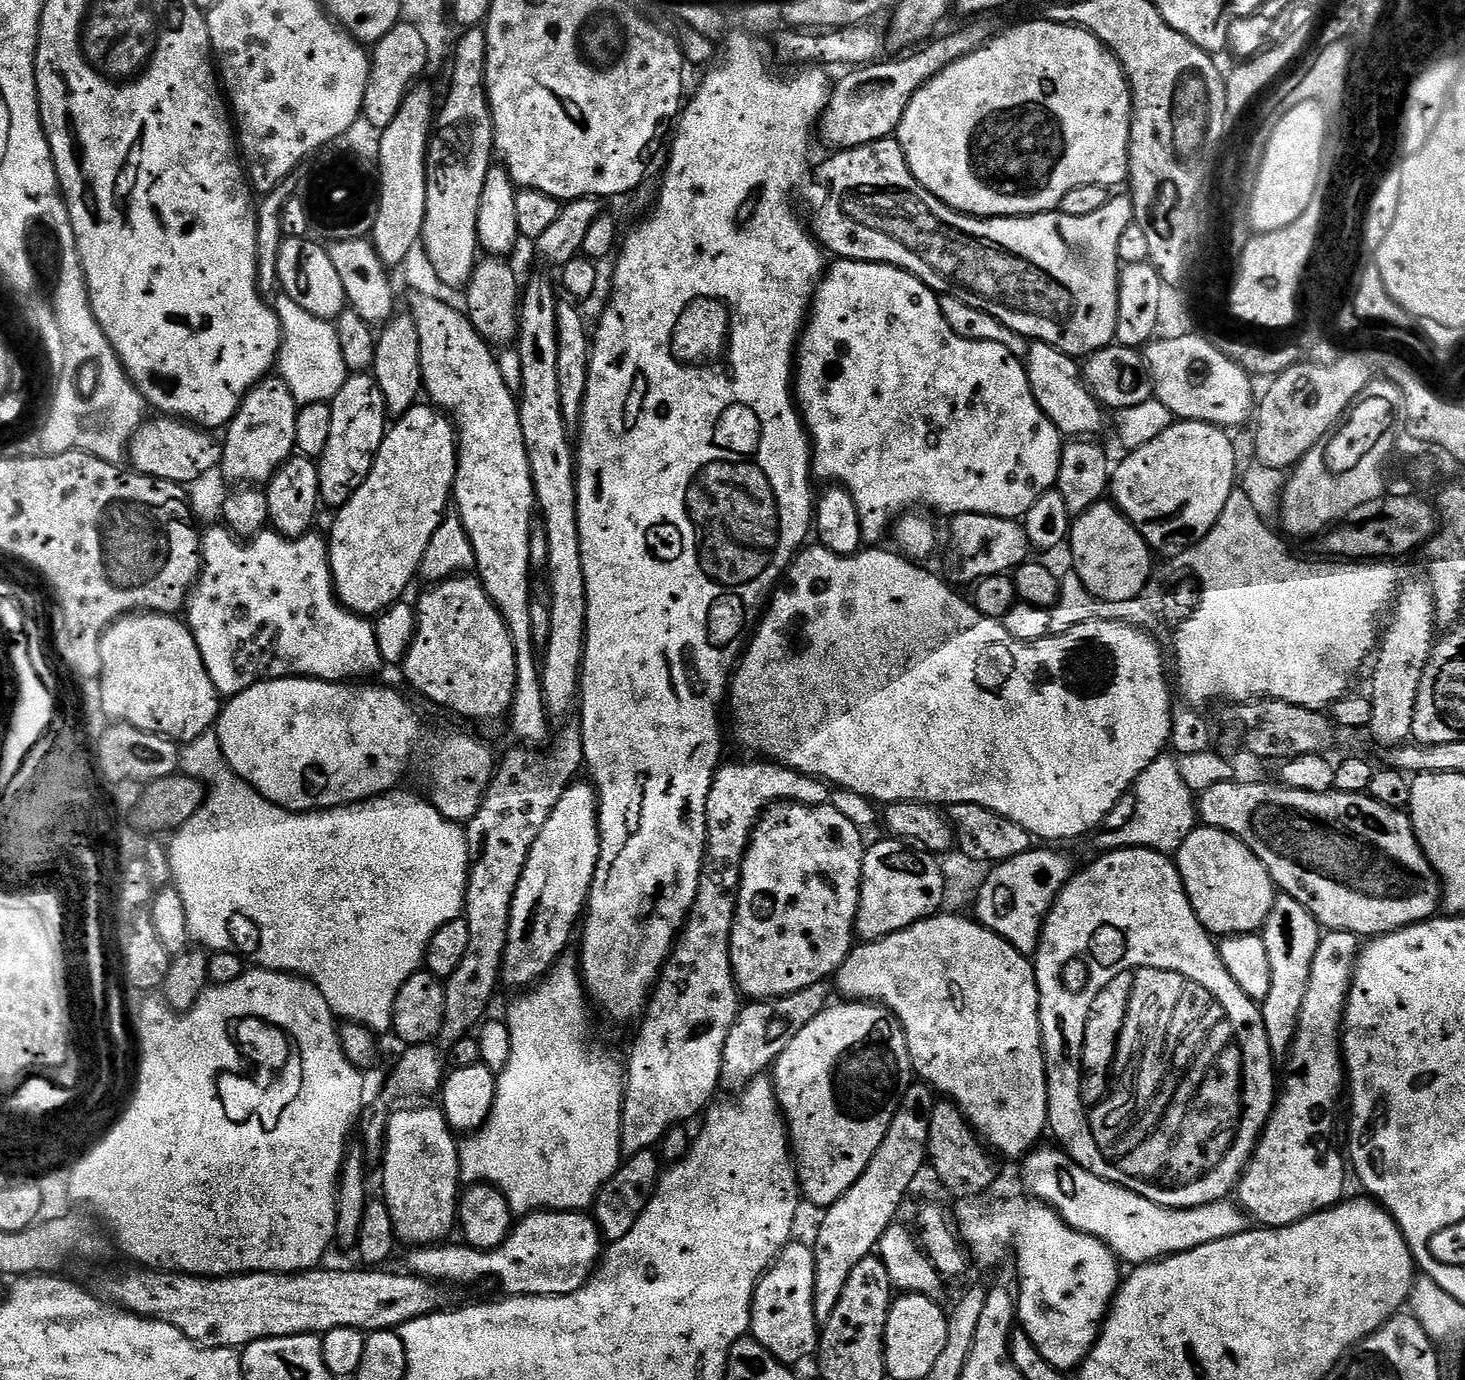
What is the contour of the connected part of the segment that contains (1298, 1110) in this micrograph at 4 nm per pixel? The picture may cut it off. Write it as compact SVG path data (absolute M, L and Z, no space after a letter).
M1325 931L1318 942L1318 950L1314 950L1314 962L1310 962L1310 974L1306 982L1306 994L1302 994L1302 1006L1296 1019L1296 1036L1292 1040L1292 1046L1286 1053L1286 1059L1282 1064L1282 1079L1278 1084L1278 1099L1276 1108L1272 1112L1272 1117L1268 1120L1268 1125L1264 1127L1264 1132L1260 1135L1260 1141L1256 1143L1254 1154L1246 1166L1246 1170L1240 1175L1240 1183L1236 1185L1235 1195L1238 1203L1249 1217L1257 1225L1265 1228L1285 1228L1288 1224L1298 1222L1307 1216L1313 1216L1316 1212L1324 1212L1327 1208L1333 1208L1335 1204L1341 1203L1345 1199L1344 1193L1344 1168L1346 1172L1346 1160L1336 1149L1336 1140L1332 1135L1336 1132L1336 1103L1340 1100L1340 1088L1346 1084L1346 1069L1342 1063L1342 1025L1344 1023L1344 1005L1348 1002L1348 991L1352 988L1352 969L1356 967L1356 958L1362 951L1361 937L1350 934L1349 932Z

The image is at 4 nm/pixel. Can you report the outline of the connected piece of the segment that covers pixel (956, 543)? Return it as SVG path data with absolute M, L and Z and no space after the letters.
M964 512L951 517L948 528L948 549L944 552L944 572L953 585L975 585L977 580L987 576L1011 573L1029 559L1028 534L1019 519L1007 520L997 516L983 516Z

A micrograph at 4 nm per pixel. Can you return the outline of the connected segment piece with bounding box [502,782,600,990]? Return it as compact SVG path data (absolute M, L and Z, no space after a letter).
M573 782L569 784L568 789L562 794L562 798L558 798L558 802L554 806L554 810L550 814L550 818L546 822L546 826L542 826L542 834L538 834L538 838L534 842L534 846L530 850L530 858L526 858L526 866L522 870L522 878L518 882L518 890L512 899L512 913L510 914L510 922L508 923L508 941L506 942L506 950L504 951L504 962L502 965L502 980L506 985L512 988L520 988L516 990L524 990L529 986L535 985L544 979L556 961L561 959L564 947L568 944L568 939L572 936L572 931L577 931L578 921L581 919L582 913L585 911L588 903L588 891L592 888L592 879L596 873L598 866L598 858L600 857L600 817L598 815L598 797L595 787L591 783Z

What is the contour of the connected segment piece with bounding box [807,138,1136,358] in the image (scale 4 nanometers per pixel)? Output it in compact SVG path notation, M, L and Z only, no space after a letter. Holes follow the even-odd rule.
M889 138L887 140L879 140L878 142L870 142L869 144L863 144L854 148L844 148L843 150L837 151L835 154L837 156L832 156L820 169L816 172L816 181L812 185L809 183L808 188L808 204L812 207L812 224L810 220L810 231L813 236L816 237L816 243L820 245L821 249L833 252L833 257L842 260L854 260L857 257L863 258L868 261L869 264L892 264L896 268L901 268L906 270L912 276L917 276L921 282L926 285L926 287L931 288L933 292L939 294L940 296L953 296L958 298L958 302L966 302L966 306L974 306L974 310L982 310L983 312L988 312L992 315L994 319L998 322L1002 322L1010 330L1014 330L1018 335L1027 338L1029 341L1041 340L1046 342L1050 346L1059 348L1061 352L1065 352L1068 356L1073 358L1087 358L1092 355L1092 353L1102 350L1103 348L1109 347L1116 339L1116 327L1118 326L1118 290L1120 289L1120 269L1122 267L1120 259L1118 258L1118 238L1126 231L1126 226L1130 226L1134 223L1134 217L1136 215L1136 207L1132 204L1131 195L1124 194L1124 196L1113 195L1106 202L1106 206L1102 206L1102 210L1094 210L1094 214L1086 214L1082 218L1073 218L1071 214L1062 214L1059 210L1055 212L1040 212L1036 216L993 216L991 218L981 218L978 216L966 216L959 212L955 212L950 206L946 206L938 198L934 198L934 194L930 194L924 188L919 187L914 178L914 174L910 170L910 166L906 162L904 157L904 151L902 146L894 138ZM856 156L864 156L864 164L856 164ZM856 176L860 180L864 180L864 188L860 184L856 184Z

